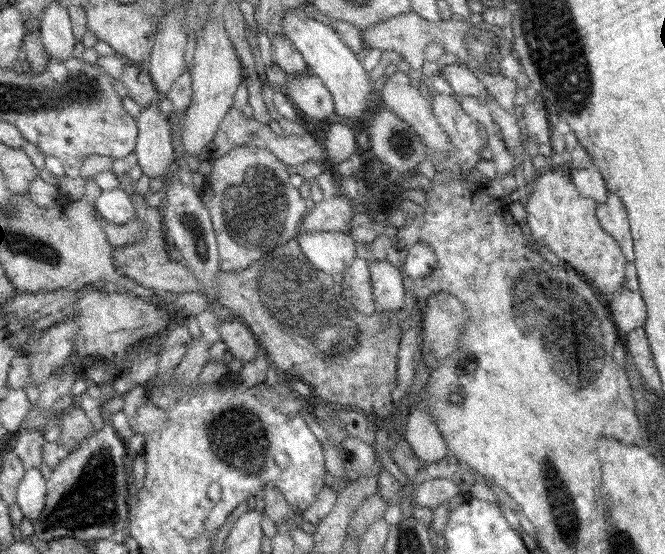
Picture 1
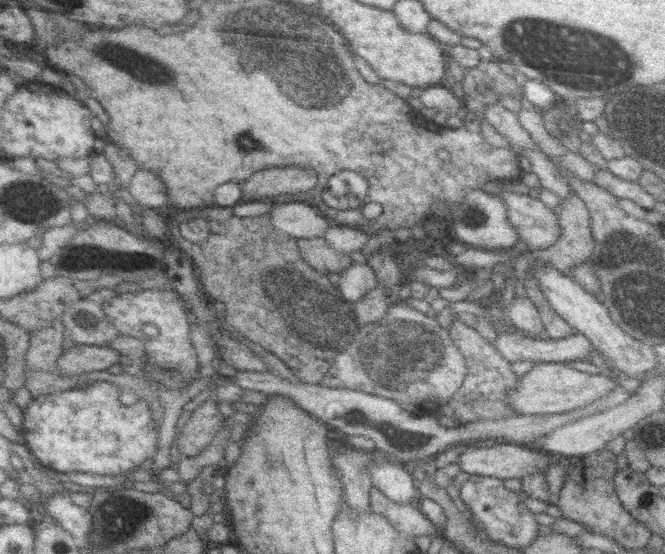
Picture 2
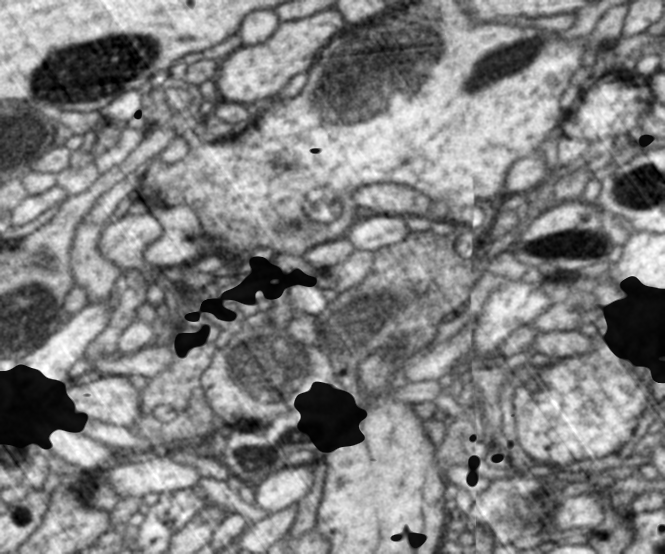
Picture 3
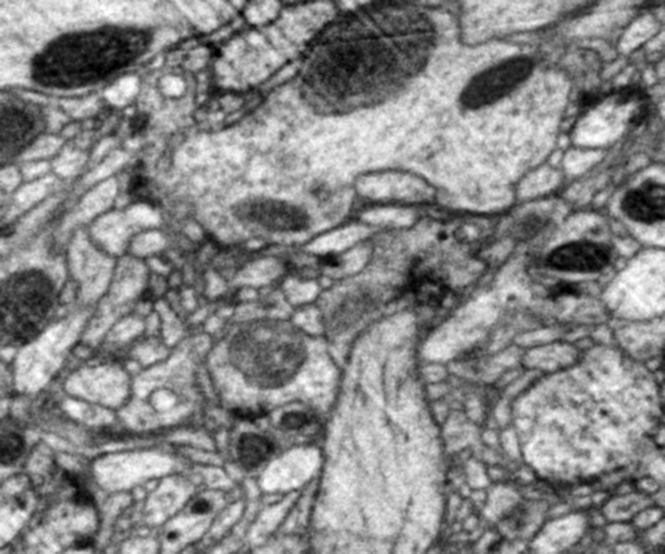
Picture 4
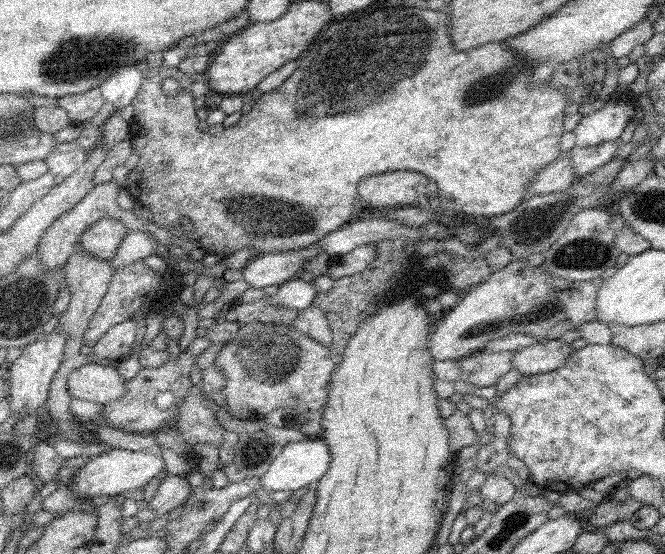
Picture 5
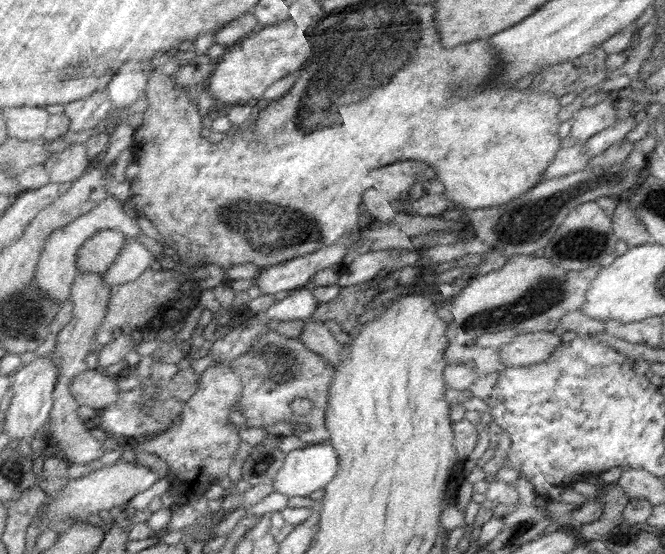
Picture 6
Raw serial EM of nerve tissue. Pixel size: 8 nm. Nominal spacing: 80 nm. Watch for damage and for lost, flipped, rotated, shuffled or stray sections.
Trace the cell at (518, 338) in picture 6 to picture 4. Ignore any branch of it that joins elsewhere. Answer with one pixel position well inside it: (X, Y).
(558, 356)

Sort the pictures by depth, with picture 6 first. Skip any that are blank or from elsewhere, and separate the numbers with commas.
6, 5, 4, 3, 2, 1

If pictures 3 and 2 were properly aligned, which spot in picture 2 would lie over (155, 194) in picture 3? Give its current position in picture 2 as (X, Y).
(511, 180)

